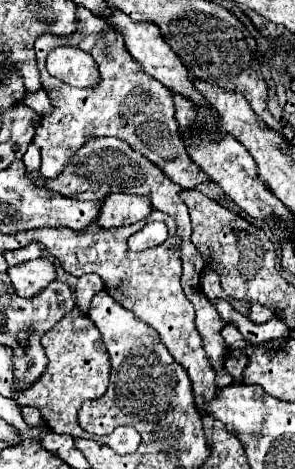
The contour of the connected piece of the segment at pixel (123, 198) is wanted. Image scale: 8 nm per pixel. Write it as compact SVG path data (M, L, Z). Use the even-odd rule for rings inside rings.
M112 193L102 201L96 225L100 229L114 229L132 225L140 219L146 219L152 213L152 203L148 197L136 197L126 193Z

